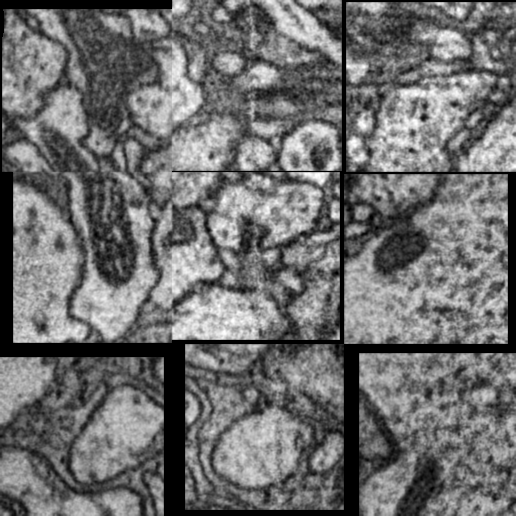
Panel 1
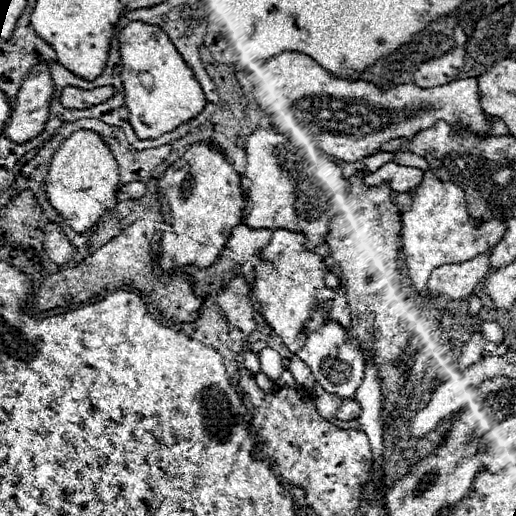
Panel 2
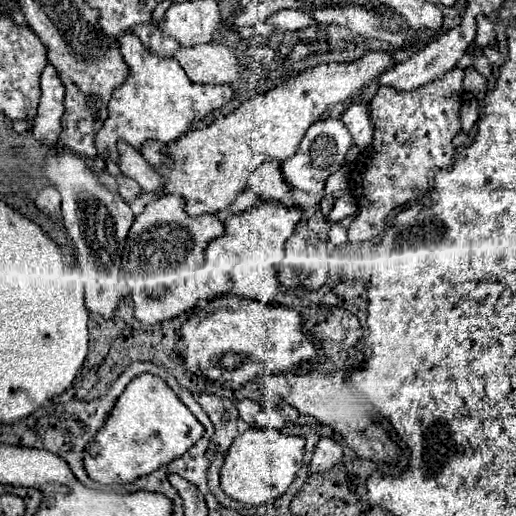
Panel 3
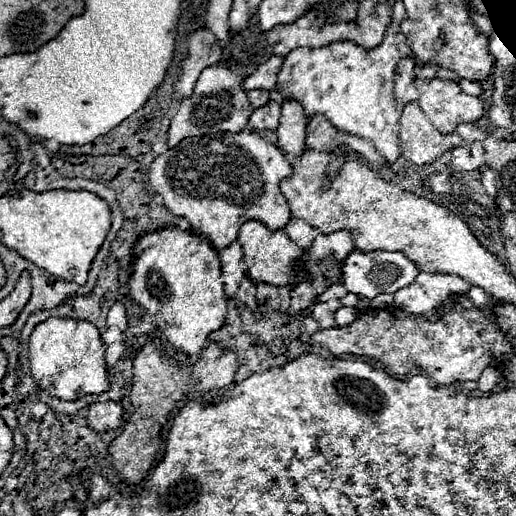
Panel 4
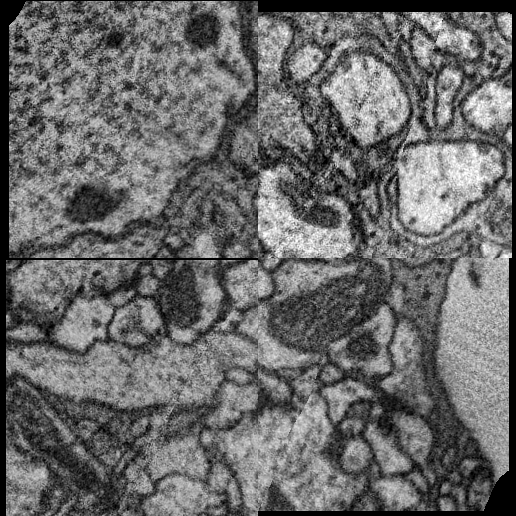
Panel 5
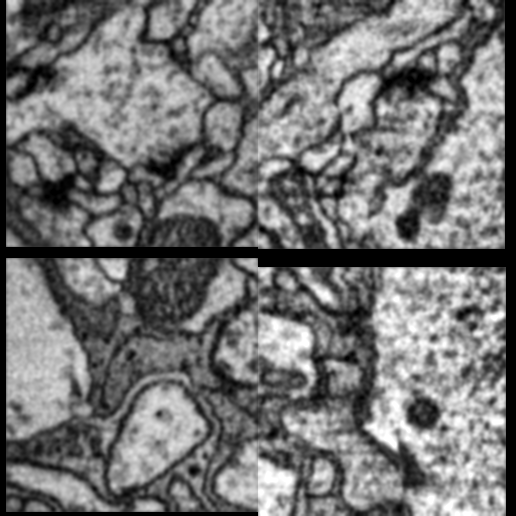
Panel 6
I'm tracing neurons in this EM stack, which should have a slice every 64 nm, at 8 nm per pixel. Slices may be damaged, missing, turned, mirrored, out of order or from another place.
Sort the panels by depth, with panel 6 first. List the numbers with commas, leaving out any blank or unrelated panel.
6, 5, 4, 3, 2, 1

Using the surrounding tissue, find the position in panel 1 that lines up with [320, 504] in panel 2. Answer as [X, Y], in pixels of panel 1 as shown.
[462, 120]

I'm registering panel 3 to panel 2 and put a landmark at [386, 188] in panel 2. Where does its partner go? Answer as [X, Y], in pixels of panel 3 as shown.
[142, 165]

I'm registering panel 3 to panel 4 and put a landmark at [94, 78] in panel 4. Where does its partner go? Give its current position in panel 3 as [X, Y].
[36, 323]

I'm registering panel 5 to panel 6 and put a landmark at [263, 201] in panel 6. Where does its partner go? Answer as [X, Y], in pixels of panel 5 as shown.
[205, 310]

